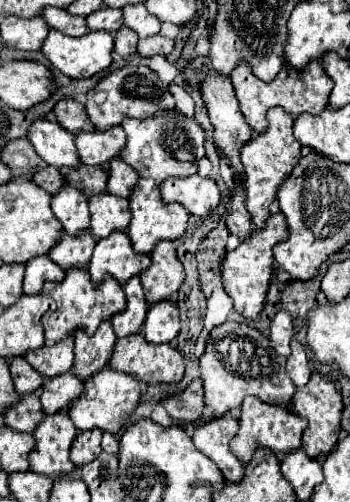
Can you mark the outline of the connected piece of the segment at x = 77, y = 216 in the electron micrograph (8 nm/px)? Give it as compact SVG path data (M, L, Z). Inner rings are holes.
M65 184L57 194L53 194L51 210L67 234L77 234L83 228L89 228L87 196L77 188Z

